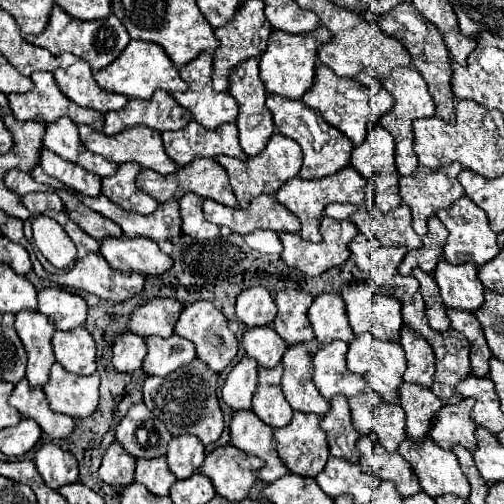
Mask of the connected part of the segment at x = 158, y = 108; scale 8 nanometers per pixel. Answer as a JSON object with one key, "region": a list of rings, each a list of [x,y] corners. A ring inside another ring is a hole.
{"region":[[[158,89],[152,99],[128,99],[120,111],[108,111],[104,115],[104,133],[116,135],[132,125],[146,125],[160,133],[178,131],[186,127],[190,119],[190,113],[186,113],[170,93]]]}

